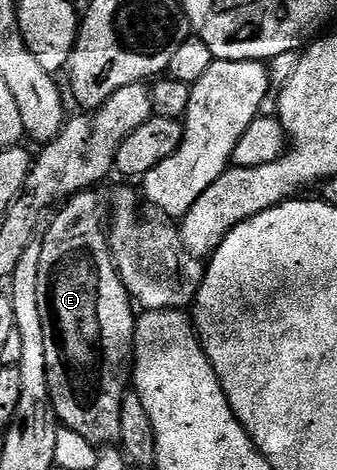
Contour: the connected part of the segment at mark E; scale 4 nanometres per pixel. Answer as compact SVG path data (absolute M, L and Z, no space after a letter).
M94 190L77 192L57 209L58 217L50 224L46 236L41 237L40 250L40 322L44 322L44 362L48 370L48 386L50 387L50 401L54 404L54 412L58 415L61 427L71 428L81 437L86 438L97 446L114 446L121 441L120 436L120 408L124 402L128 389L132 384L132 369L134 366L134 325L136 312L130 309L132 297L126 291L124 282L114 264L114 254L110 249L110 233L108 231L108 204L98 197Z

